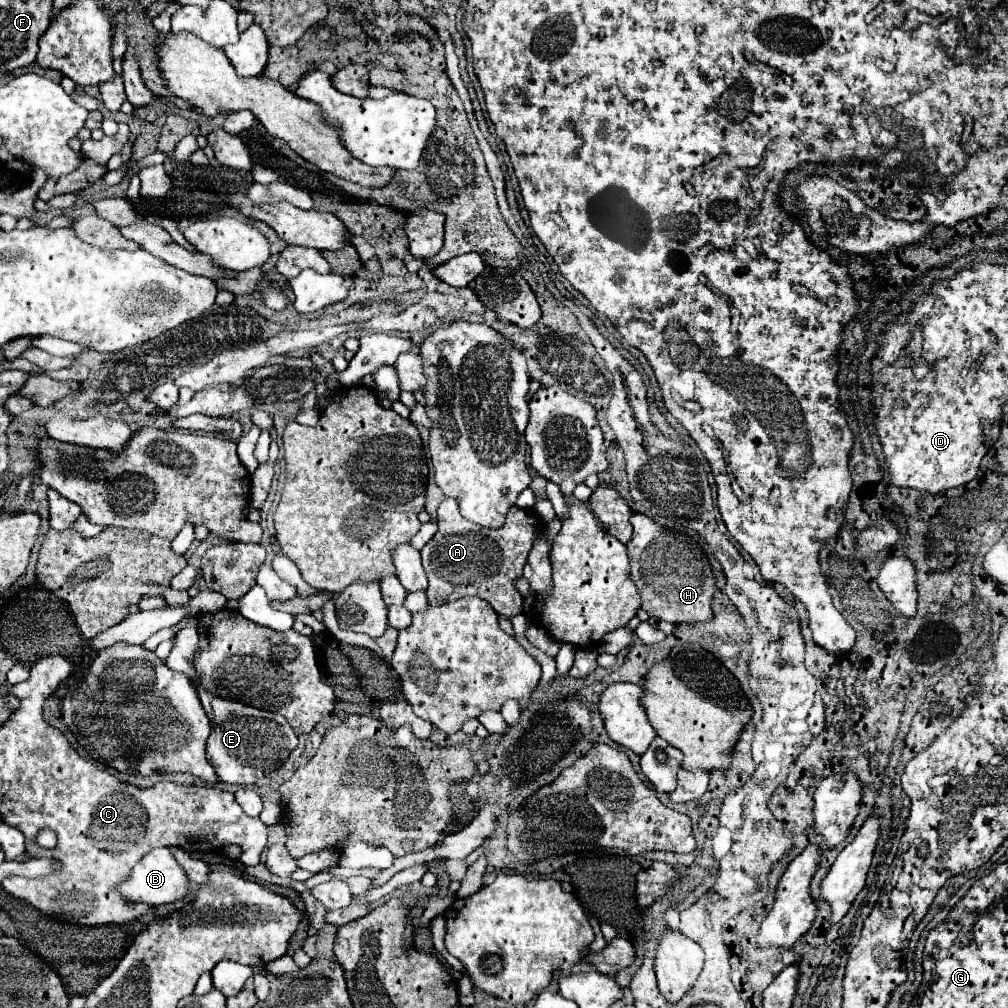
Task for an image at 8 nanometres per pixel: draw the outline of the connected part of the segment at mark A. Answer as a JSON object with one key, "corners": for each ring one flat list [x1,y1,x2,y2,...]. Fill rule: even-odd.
{"corners":[[445,498,437,510,437,526,437,534,421,550,423,568,429,578,429,604,437,606,461,596,479,596,505,618,519,614,523,608,523,598,515,590,513,582,523,572,527,554,531,552,535,540,535,532,545,526,535,516,535,512,519,510,513,506,499,530,487,530,465,520,459,514,457,502,453,498]]}

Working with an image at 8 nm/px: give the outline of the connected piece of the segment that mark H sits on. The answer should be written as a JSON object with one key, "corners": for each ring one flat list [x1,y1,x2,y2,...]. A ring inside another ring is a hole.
{"corners":[[643,514,631,516,633,536,627,544,631,560,631,580,641,594,641,608,655,618,679,622,705,622,711,620,711,596,715,594,715,580,711,566,691,538,667,530]]}

